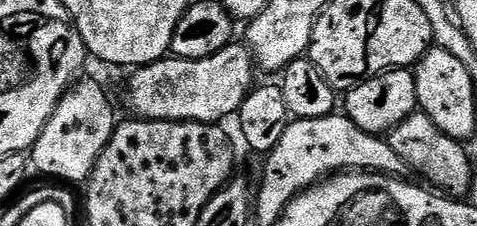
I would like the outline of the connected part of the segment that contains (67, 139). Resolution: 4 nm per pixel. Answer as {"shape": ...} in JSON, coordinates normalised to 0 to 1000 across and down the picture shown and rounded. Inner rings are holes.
{"shape":[[[170,350],[151,363],[149,381],[140,389],[119,482],[111,482],[94,571],[86,571],[86,606],[78,606],[78,624],[65,646],[61,673],[61,721],[71,752],[75,739],[86,770],[107,788],[101,796],[130,801],[140,819],[157,819],[149,810],[180,814],[182,788],[195,765],[195,730],[203,730],[203,695],[212,695],[220,642],[229,642],[245,558],[241,473],[233,460],[222,394],[199,350]]]}

